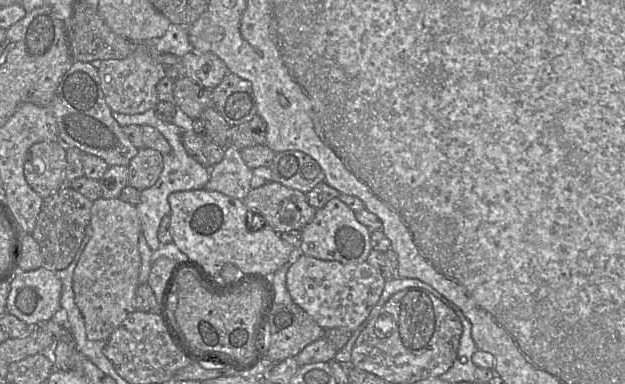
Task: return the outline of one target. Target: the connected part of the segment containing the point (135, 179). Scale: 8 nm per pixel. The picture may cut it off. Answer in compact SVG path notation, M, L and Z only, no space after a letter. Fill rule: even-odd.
M143 147L128 165L128 185L139 191L152 187L163 167L163 155L155 149Z

